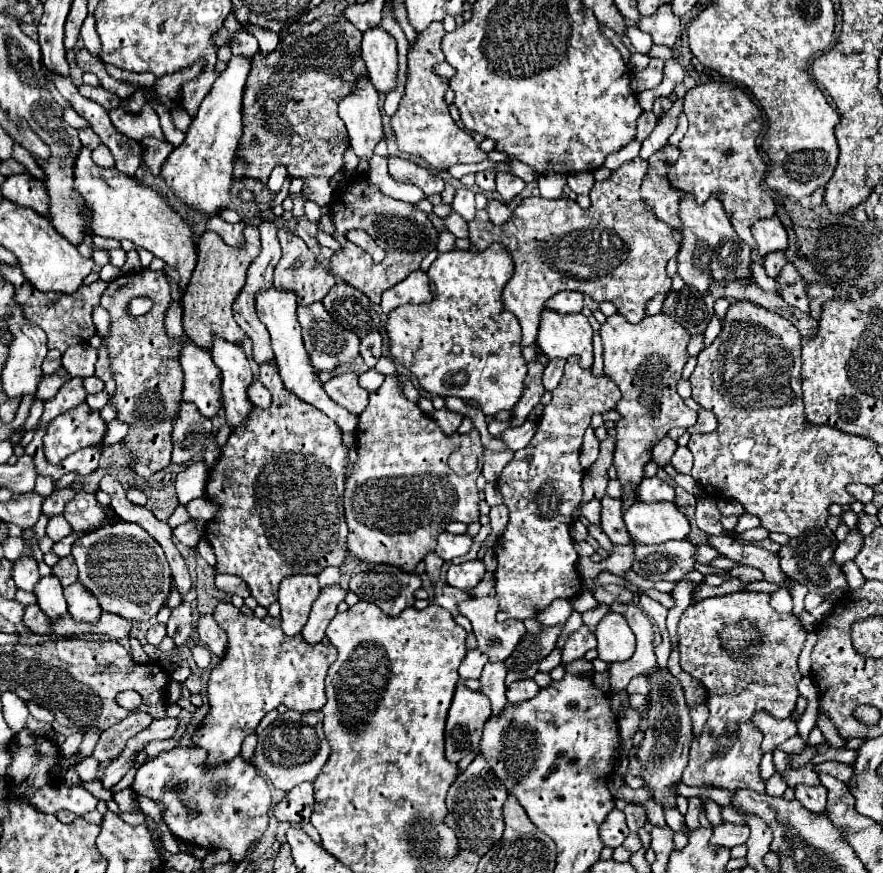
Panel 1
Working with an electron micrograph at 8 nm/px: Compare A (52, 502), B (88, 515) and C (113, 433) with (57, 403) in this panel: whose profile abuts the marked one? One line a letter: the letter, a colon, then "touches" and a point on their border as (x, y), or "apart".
A: apart
B: apart
C: apart

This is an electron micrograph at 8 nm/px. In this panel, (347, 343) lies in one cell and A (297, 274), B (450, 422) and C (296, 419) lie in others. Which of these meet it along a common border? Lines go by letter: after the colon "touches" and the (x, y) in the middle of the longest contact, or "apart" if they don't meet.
A: touches (309, 304)
B: apart
C: apart

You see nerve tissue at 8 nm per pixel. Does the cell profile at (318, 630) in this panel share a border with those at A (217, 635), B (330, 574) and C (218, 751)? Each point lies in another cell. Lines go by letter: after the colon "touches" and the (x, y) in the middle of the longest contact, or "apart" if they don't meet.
A: apart
B: touches (330, 585)
C: touches (307, 641)

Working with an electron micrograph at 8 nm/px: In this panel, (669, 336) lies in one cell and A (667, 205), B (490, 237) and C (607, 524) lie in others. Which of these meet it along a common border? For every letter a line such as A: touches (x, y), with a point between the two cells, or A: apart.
A: apart
B: touches (630, 321)
C: touches (621, 504)

